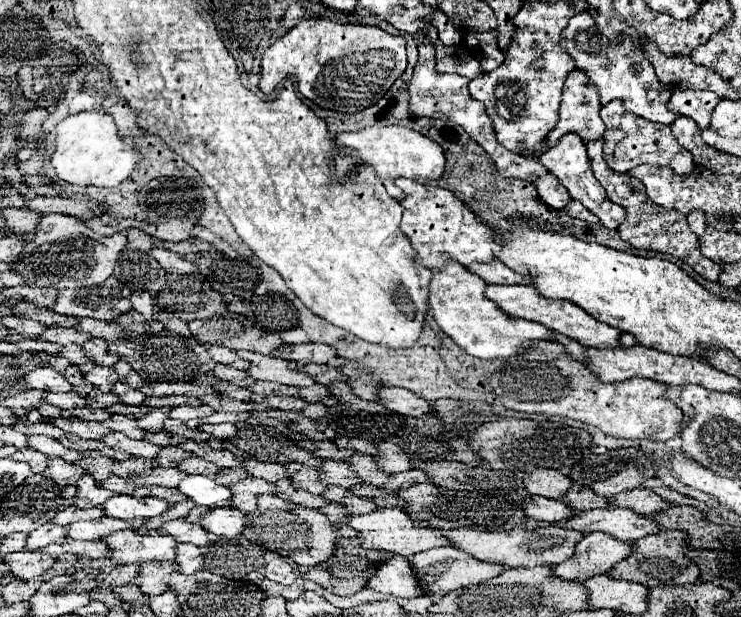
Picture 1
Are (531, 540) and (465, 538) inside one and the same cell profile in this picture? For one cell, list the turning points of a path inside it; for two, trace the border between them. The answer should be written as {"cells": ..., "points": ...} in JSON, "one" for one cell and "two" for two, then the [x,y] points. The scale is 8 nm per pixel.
{"cells":"one","points":[[498,542]]}

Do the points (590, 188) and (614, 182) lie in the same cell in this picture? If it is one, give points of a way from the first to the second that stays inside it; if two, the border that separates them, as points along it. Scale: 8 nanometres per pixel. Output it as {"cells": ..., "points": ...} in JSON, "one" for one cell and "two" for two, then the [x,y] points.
{"cells":"two","points":[[585,142],[592,169],[594,170],[594,177],[602,184],[607,196],[614,203],[621,205],[625,209],[626,216],[617,230]]}

